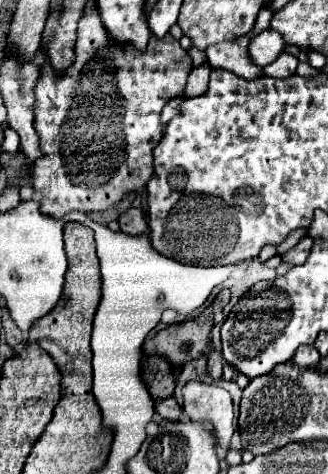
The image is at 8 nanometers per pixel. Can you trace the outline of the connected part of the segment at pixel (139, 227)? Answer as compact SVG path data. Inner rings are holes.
M127 209L121 217L119 217L119 225L121 225L121 231L127 233L127 235L143 235L147 233L147 221L145 221L145 215L141 209Z

